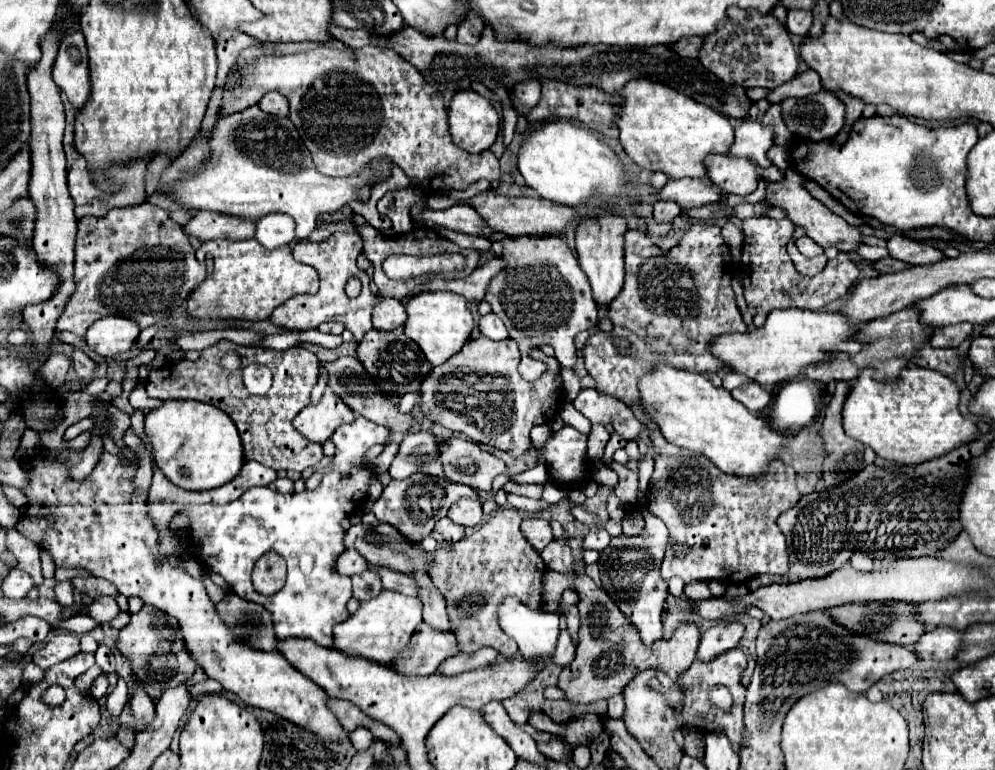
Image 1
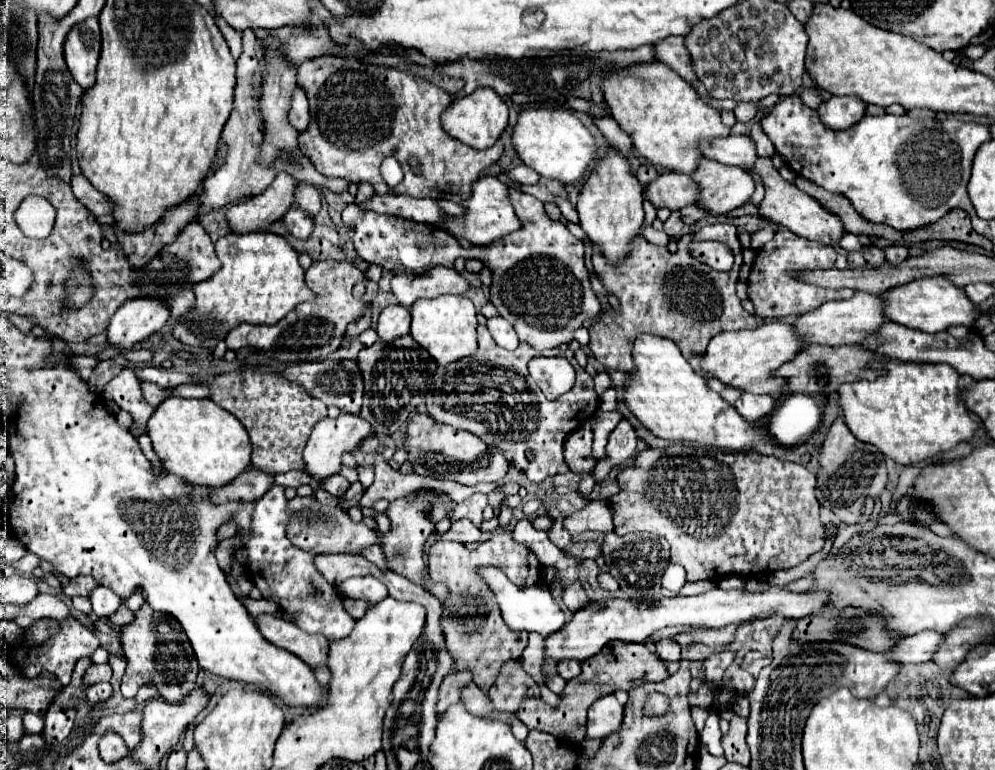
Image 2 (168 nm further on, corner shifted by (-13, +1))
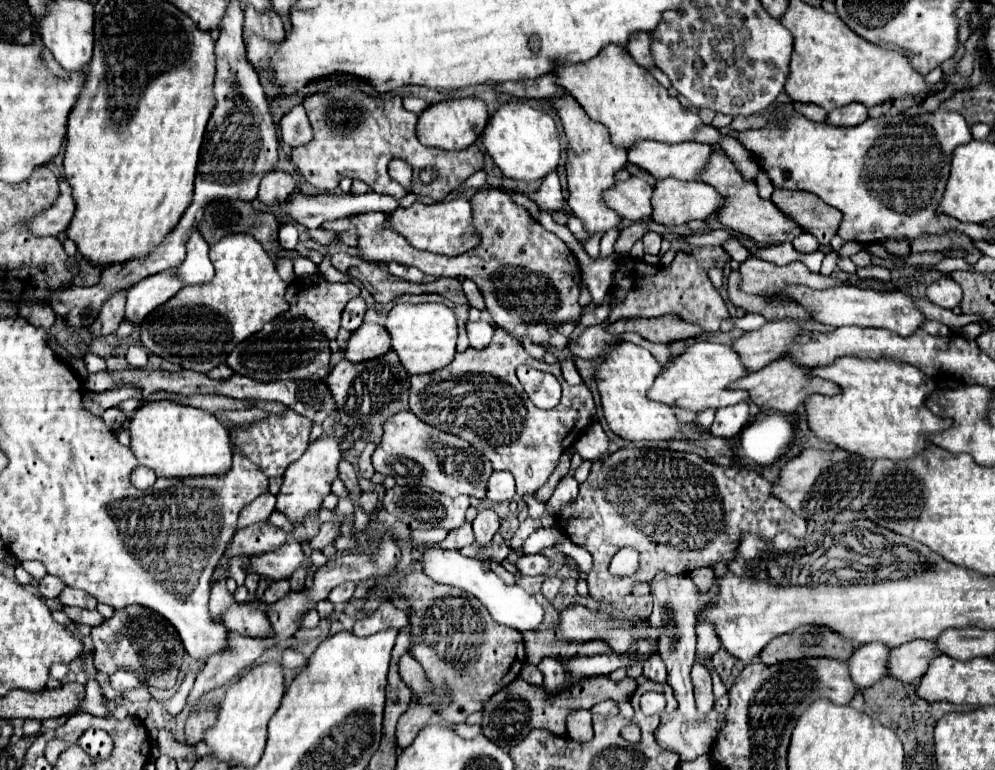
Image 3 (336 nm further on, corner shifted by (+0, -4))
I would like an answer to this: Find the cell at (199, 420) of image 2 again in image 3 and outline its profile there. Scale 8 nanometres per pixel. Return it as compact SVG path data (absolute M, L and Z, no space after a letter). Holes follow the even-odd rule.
M152 402L136 410L128 424L130 450L156 476L212 476L228 472L232 444L226 428L206 410L176 402Z

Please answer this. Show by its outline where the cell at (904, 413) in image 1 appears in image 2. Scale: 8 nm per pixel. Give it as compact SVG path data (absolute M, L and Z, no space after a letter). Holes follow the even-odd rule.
M891 359L887 361L887 375L837 389L843 419L859 441L873 443L895 463L927 463L927 459L939 457L961 441L969 441L979 427L959 397L959 377L949 365L921 365Z

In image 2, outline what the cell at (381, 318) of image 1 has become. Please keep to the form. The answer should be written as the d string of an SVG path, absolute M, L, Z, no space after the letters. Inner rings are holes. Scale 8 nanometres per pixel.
M389 305L381 311L379 315L379 325L377 325L377 335L389 343L397 337L403 337L409 333L411 325L411 311L403 305Z

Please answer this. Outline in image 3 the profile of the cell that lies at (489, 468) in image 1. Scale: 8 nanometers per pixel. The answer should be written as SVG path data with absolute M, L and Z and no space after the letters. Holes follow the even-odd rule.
M410 410L398 412L384 422L384 436L382 436L380 444L376 446L376 452L372 454L372 464L374 464L376 472L380 472L384 476L392 476L396 480L396 484L400 484L400 486L412 486L412 488L426 486L426 488L432 488L446 496L466 494L466 496L478 498L478 500L482 500L486 496L486 482L492 474L490 460L486 456L478 454L476 448L472 448L466 440L462 440L454 434L442 432L434 426L428 426L426 422L416 418L416 414L412 414Z

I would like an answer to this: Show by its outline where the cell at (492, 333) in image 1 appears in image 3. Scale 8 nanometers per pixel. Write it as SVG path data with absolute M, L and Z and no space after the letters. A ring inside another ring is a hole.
M470 320L470 322L466 322L466 332L468 332L468 338L470 338L470 348L482 350L490 344L494 328L484 320L478 320L478 322Z

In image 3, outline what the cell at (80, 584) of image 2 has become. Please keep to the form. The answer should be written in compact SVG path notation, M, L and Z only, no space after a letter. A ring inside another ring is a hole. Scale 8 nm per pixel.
M44 576L38 584L38 592L42 598L58 598L62 588L64 588L64 582L58 580L56 576Z

